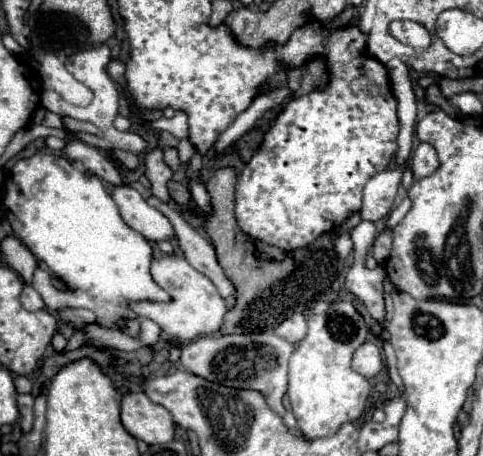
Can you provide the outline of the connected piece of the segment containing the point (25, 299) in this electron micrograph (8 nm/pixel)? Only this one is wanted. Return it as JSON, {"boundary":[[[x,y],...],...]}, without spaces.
{"boundary":[[[25,283],[23,293],[21,293],[21,303],[23,303],[23,307],[25,307],[27,311],[39,311],[39,309],[45,307],[41,295],[33,289],[33,285],[27,285],[27,283]]]}

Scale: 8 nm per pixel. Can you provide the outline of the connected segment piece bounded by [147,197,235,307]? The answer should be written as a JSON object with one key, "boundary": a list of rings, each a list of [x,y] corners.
{"boundary":[[[149,197],[147,203],[151,207],[155,207],[157,211],[161,211],[171,221],[171,225],[175,229],[175,239],[179,241],[179,249],[185,253],[185,259],[199,273],[205,273],[205,277],[209,277],[213,281],[213,285],[217,285],[221,295],[227,299],[227,305],[233,307],[233,303],[235,303],[235,289],[233,289],[231,281],[225,277],[223,269],[219,267],[211,241],[201,237],[193,227],[189,227],[187,221],[171,205],[159,201],[157,197]]]}

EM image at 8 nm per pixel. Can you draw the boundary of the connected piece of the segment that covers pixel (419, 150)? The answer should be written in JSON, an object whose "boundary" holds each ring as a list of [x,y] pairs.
{"boundary":[[[419,143],[413,151],[413,165],[411,165],[415,179],[431,175],[437,167],[439,167],[437,151],[429,143]]]}

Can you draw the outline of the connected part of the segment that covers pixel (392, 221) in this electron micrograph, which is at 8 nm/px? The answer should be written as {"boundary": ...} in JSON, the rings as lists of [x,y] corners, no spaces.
{"boundary":[[[408,198],[404,199],[403,201],[404,202],[389,213],[386,221],[387,228],[391,229],[397,226],[411,208],[411,201]]]}

